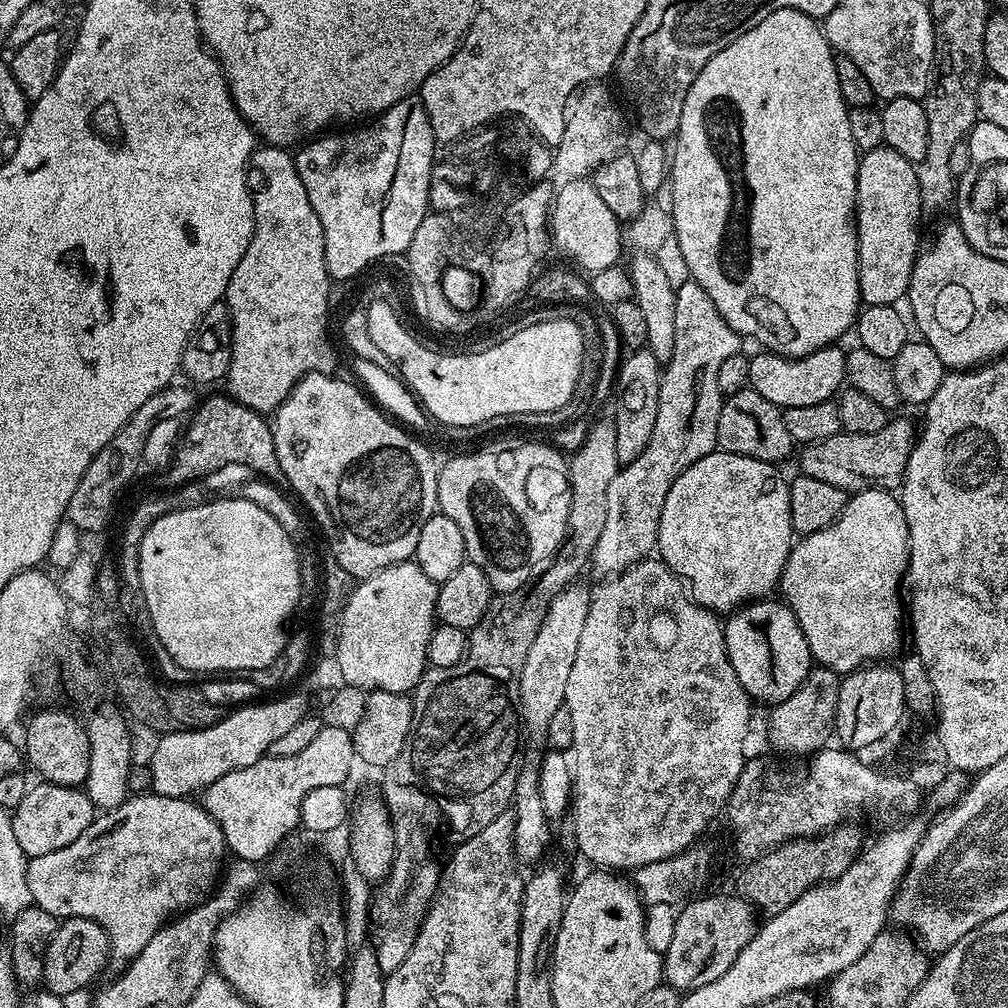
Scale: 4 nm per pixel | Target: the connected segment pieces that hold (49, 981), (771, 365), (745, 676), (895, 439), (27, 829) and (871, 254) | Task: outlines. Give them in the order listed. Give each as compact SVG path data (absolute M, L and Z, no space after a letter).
M69 916L59 921L54 938L50 938L48 949L44 955L43 983L47 991L56 996L72 998L75 992L83 990L87 984L96 980L96 975L108 964L108 935L98 922L90 918Z
M840 346L819 348L816 352L811 352L805 356L794 357L780 356L777 352L769 352L767 350L760 350L757 353L757 356L753 355L750 359L748 387L755 390L758 394L762 394L762 398L766 398L766 402L774 402L782 410L793 408L794 406L814 406L818 402L826 402L833 399L841 391L848 374L846 370L848 357L845 349L840 349Z
M772 599L753 600L735 609L724 624L726 650L730 658L730 666L734 666L734 674L738 674L738 682L742 682L742 686L753 701L761 700L766 706L780 704L784 699L790 698L802 686L802 682L814 667L812 651L808 648L806 638L802 634L798 618L787 603Z
M889 419L882 430L874 434L854 434L841 431L834 438L803 445L800 452L799 475L818 478L818 482L830 482L844 492L855 494L866 488L899 489L904 482L904 467L918 432L908 420Z
M36 782L31 785L22 798L22 802L11 813L14 826L14 838L18 838L18 846L22 846L25 857L38 858L42 854L51 854L54 850L62 850L62 846L70 846L82 830L92 825L98 809L92 805L88 793L83 787L67 788L47 782Z
M887 146L863 153L856 179L856 237L860 255L860 299L865 305L895 305L907 297L912 271L922 248L920 216L916 164Z

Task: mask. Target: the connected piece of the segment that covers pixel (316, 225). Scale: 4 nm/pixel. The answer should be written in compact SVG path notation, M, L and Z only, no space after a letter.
M260 146L252 153L248 168L248 187L254 206L254 230L242 262L228 279L224 300L232 315L232 357L226 377L227 395L261 414L275 413L290 390L308 372L335 373L336 352L328 341L328 299L324 284L330 279L326 270L326 246L322 222L306 198L306 186L298 178L293 153L288 148Z

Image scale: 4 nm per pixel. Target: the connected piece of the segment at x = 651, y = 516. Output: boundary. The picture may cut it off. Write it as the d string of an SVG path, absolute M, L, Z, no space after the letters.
M689 278L676 288L674 302L674 354L662 368L660 381L660 405L658 406L658 422L654 422L654 434L650 434L650 442L646 450L634 462L623 465L617 472L614 482L610 482L608 501L606 502L606 526L602 530L602 538L598 538L598 546L592 551L591 567L604 574L619 574L638 560L645 559L648 551L656 548L658 522L662 518L662 506L666 502L666 494L670 494L670 486L674 486L674 478L682 474L698 458L706 458L706 454L717 451L716 435L718 434L718 414L722 403L722 393L718 386L718 370L722 362L736 352L741 351L742 337L718 314L718 306L710 300L710 294L698 286L698 282Z

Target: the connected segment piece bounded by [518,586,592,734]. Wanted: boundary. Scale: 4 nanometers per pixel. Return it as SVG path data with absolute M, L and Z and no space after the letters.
M573 586L562 590L552 599L538 634L534 634L530 654L526 654L526 662L518 669L520 675L518 711L522 717L523 727L527 731L529 728L532 732L547 733L554 710L564 707L566 682L570 682L574 654L578 654L582 626L586 626L586 614L592 601L592 592L580 587Z

